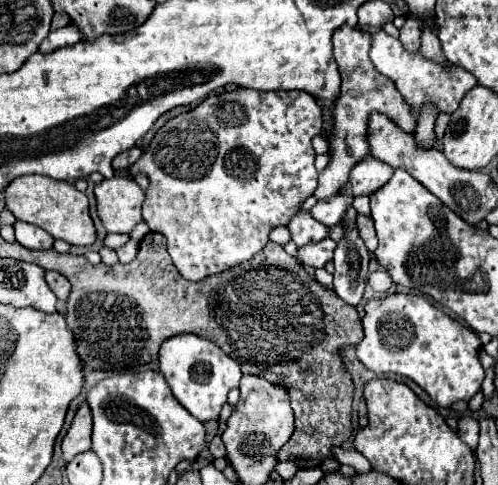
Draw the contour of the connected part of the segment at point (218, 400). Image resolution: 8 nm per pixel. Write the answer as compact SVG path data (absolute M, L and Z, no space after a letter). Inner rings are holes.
M179 333L161 343L159 373L169 383L175 399L199 421L217 421L221 407L227 401L227 393L233 387L239 387L243 377L237 361L225 355L213 341L193 333Z

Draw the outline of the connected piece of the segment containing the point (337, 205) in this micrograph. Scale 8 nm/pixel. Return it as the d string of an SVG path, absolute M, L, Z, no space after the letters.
M339 191L327 199L317 201L317 205L311 211L313 211L313 217L317 217L317 221L327 223L327 227L333 227L341 223L351 203L353 203L353 195L349 191Z

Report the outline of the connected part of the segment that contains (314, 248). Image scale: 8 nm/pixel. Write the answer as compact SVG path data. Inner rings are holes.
M327 237L319 243L309 243L309 245L301 247L297 259L309 267L325 267L325 263L333 259L333 251L335 251L335 243L333 243L333 239Z

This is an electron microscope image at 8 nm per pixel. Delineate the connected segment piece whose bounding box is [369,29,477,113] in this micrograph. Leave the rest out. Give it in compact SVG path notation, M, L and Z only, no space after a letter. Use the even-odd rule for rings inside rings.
M383 29L373 35L373 45L371 45L371 61L375 67L393 79L395 87L401 91L405 101L413 107L419 109L423 103L435 103L441 113L453 113L465 93L477 85L477 79L469 75L469 71L463 71L461 67L441 67L433 61L427 61L421 57L421 53L409 55L405 49L401 49L399 39L389 37Z

